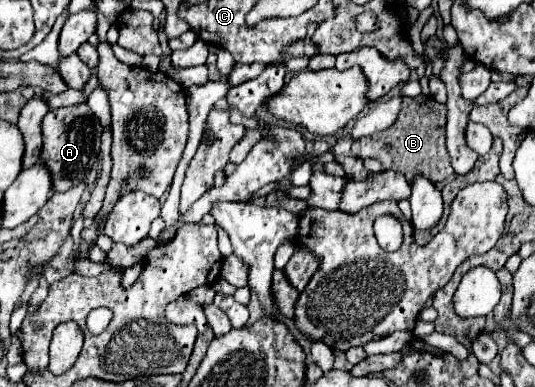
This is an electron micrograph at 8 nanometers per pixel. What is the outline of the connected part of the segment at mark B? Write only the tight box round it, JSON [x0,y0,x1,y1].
[351,94,455,184]

